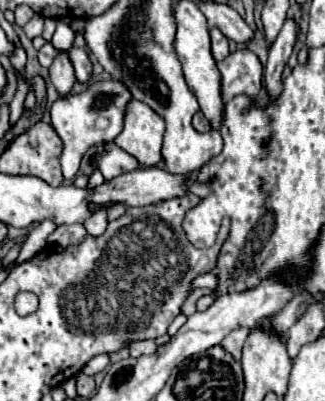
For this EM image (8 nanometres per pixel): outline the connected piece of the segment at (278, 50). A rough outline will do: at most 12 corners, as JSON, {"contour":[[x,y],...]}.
{"contour":[[289,18],[269,48],[265,88],[269,100],[283,90],[283,68],[297,42]]}

